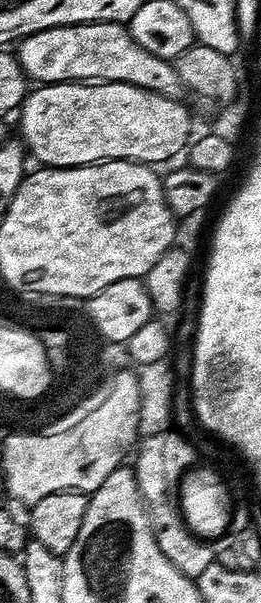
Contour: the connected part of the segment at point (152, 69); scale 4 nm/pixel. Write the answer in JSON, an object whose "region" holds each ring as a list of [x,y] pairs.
{"region":[[[94,22],[93,24],[73,24],[61,28],[45,28],[45,32],[33,32],[33,36],[24,38],[17,46],[17,57],[24,74],[35,84],[48,82],[124,82],[137,88],[145,88],[149,92],[157,92],[157,96],[165,96],[174,102],[180,101],[185,94],[181,76],[175,71],[174,61],[153,56],[153,52],[141,48],[137,40],[133,40],[130,29],[121,22]]]}

